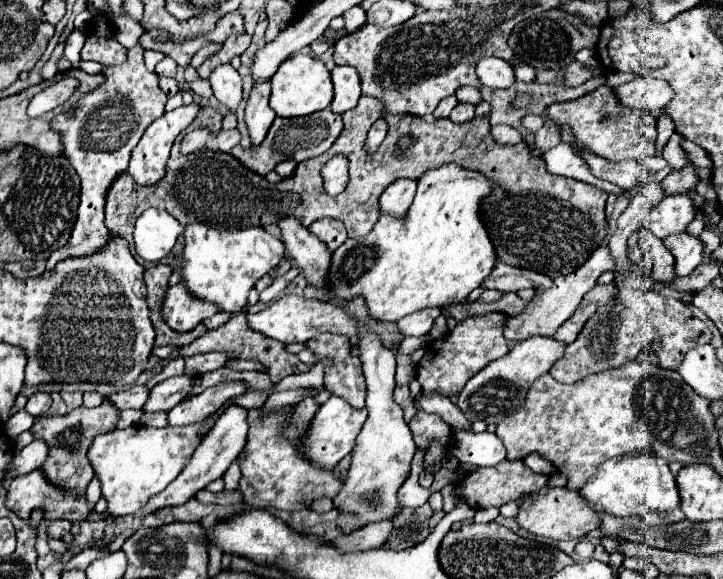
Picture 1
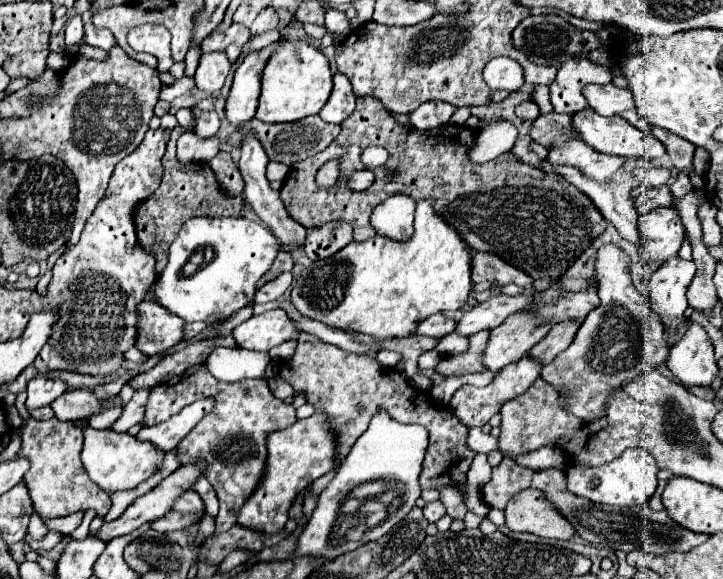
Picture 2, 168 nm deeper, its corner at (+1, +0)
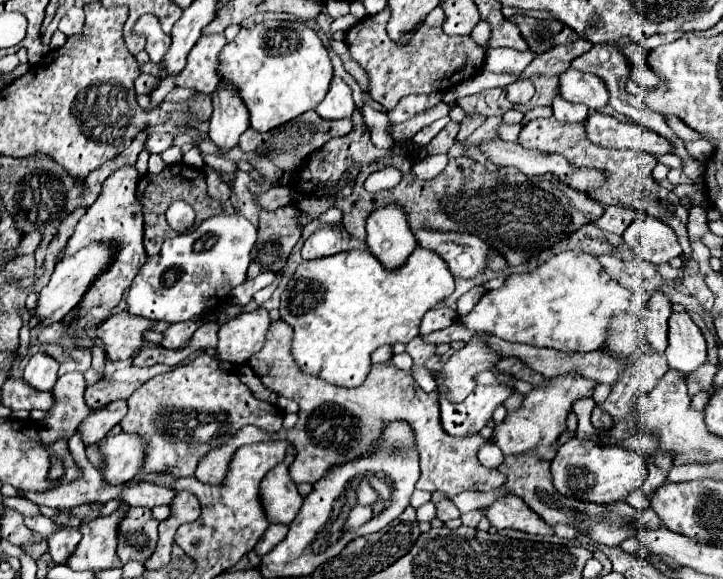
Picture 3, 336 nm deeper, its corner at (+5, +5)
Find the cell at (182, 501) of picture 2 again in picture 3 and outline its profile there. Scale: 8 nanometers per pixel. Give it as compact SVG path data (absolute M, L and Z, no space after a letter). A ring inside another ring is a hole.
M130 482L128 488L122 490L120 500L128 502L130 506L146 506L146 508L154 508L160 504L170 504L174 500L176 492L172 492L170 488L166 490L166 486L158 486L152 482Z

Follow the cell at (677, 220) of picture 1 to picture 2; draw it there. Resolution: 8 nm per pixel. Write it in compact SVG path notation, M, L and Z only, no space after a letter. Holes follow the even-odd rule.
M656 207L648 215L640 217L640 233L642 259L656 263L664 263L674 257L686 235L680 215L676 215L672 207Z

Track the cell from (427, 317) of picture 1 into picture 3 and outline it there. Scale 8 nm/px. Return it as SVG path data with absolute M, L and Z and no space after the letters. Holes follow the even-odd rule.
M438 306L438 308L432 308L424 314L422 322L420 322L420 334L430 334L430 332L436 332L436 330L442 330L442 328L448 328L452 322L456 322L456 310L452 308L446 308L446 306Z

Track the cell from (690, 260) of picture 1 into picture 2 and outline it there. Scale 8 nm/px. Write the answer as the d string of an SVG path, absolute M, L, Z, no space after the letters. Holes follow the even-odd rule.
M680 257L668 259L668 263L662 263L648 285L648 299L652 305L652 311L662 319L664 327L676 327L684 319L684 311L688 307L686 301L686 289L690 281L694 279L696 265Z

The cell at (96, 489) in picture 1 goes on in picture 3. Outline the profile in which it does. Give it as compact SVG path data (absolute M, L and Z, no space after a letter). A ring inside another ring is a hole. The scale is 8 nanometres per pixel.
M4 498L4 506L6 508L14 508L14 510L18 510L18 512L22 512L24 516L34 516L34 514L38 514L38 506L36 504L32 504L30 500L26 500L26 498Z

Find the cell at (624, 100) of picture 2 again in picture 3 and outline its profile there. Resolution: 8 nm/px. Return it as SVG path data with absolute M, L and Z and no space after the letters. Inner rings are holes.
M568 68L564 74L560 74L558 92L564 100L584 104L590 110L600 110L608 104L608 90L604 82L600 82L600 78L594 74L576 72L574 68Z

